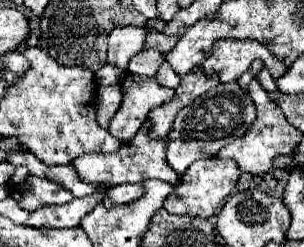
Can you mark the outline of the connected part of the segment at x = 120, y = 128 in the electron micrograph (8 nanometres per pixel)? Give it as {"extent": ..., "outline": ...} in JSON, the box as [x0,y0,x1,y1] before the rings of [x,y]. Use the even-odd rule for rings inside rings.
{"extent":[108,73,174,141],"outline":[[[128,73],[122,79],[120,89],[124,95],[122,105],[108,125],[108,131],[120,141],[132,139],[132,135],[142,127],[148,111],[166,103],[174,95],[174,89],[162,87],[154,79],[134,73]]]}

